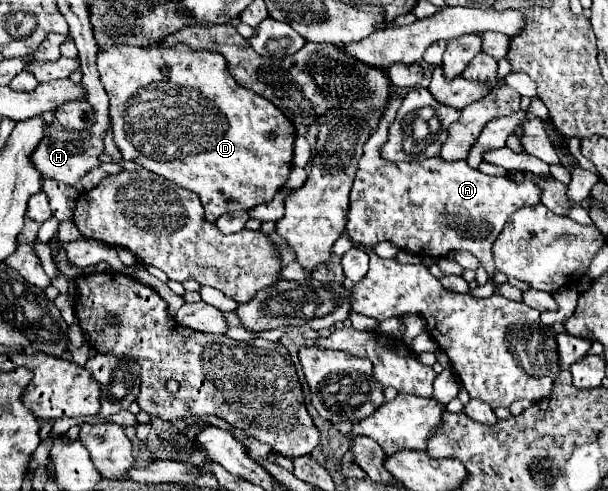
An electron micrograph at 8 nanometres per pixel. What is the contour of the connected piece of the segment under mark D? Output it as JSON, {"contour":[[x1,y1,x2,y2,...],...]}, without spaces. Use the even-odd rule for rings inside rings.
{"contour":[[117,44,115,48,109,50,99,50,97,54,97,70,101,74,103,86,109,94,109,112,111,112,111,122,113,122,113,142,119,148,123,160,137,162,141,168,147,168,183,188,189,188,191,192,199,194,203,208,205,208,205,220,215,222,221,214,231,212,231,210,251,210,259,204,271,202,275,192,285,184,291,168,293,168,293,142,295,142,295,126,285,118,285,114,275,108,269,100,263,96,239,86,235,78,227,70,227,62,221,54,215,52,191,52,187,46,179,44,175,48,161,48,161,46,151,46,151,48,137,48,129,44]]}

